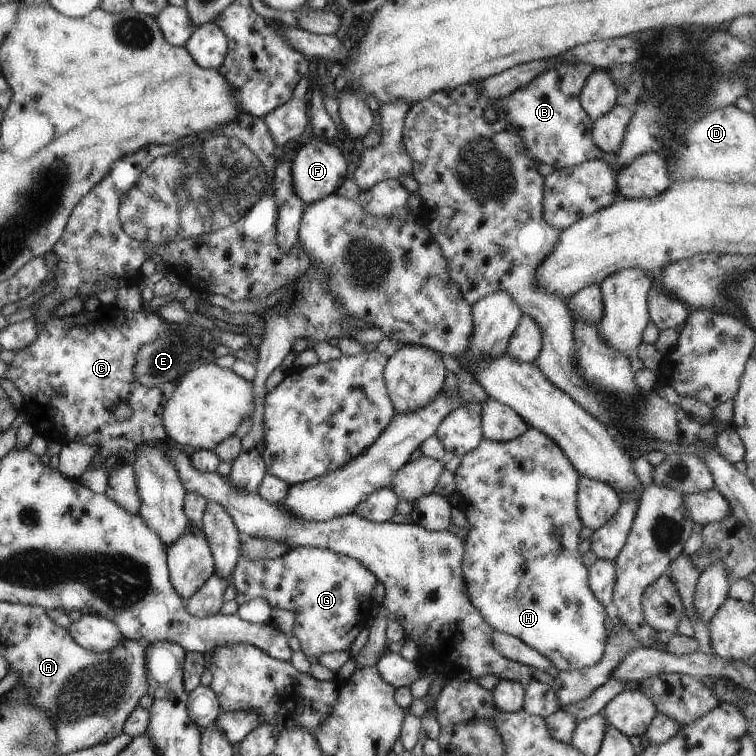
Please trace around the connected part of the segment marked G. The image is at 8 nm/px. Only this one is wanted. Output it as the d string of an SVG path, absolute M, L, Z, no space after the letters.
M307 546L292 548L285 554L272 559L251 560L240 556L237 558L237 564L233 566L233 570L231 570L231 576L227 578L227 583L231 584L231 586L235 588L234 598L237 604L241 604L242 602L247 602L252 598L259 597L265 598L265 600L269 602L269 606L271 608L282 608L283 610L293 612L294 622L291 632L299 641L301 652L306 656L306 658L311 658L311 656L313 656L313 658L318 658L319 654L323 653L349 651L351 644L353 644L353 640L355 640L355 637L359 634L361 629L369 625L370 616L374 613L375 601L371 597L371 592L373 591L373 588L375 588L377 582L378 581L377 578L375 578L375 575L372 572L369 572L369 570L367 570L357 559L345 556L343 554L337 554L331 550L327 550L327 548Z

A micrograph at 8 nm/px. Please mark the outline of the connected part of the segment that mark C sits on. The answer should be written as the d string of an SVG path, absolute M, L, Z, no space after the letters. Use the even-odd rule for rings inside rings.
M106 307L92 312L83 308L79 314L47 318L37 338L15 353L2 378L9 380L21 394L23 402L17 410L29 417L28 423L35 432L43 432L46 441L53 440L61 445L77 442L85 446L95 446L97 453L93 455L91 466L105 466L111 459L118 458L119 450L129 453L145 442L163 443L167 438L161 414L163 404L173 394L175 384L165 382L155 388L141 386L139 382L135 382L133 366L135 354L141 344L171 334L169 326L170 323L165 319L145 308L127 311ZM119 402L127 402L127 406L131 408L131 416L125 422L117 422L109 410L109 407L113 408Z

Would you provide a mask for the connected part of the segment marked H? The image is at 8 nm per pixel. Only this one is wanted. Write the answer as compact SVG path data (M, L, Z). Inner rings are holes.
M528 427L521 436L512 438L507 442L495 442L481 437L481 442L469 450L468 453L461 455L461 460L452 473L455 484L455 492L460 497L460 507L464 512L468 528L462 535L464 542L463 560L461 570L465 580L467 597L471 606L481 614L481 618L490 626L493 631L510 634L524 642L527 646L536 650L558 671L567 671L580 669L595 664L604 651L607 630L605 630L605 616L611 611L611 608L604 607L593 592L589 590L588 568L581 564L581 554L577 550L579 546L579 532L584 526L581 526L581 520L577 518L576 490L579 475L575 472L569 459L563 454L563 451L545 434L541 434L533 427Z

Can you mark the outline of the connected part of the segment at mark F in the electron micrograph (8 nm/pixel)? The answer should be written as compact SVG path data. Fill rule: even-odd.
M317 138L311 144L301 146L295 152L295 157L291 160L291 184L293 184L293 194L299 197L305 205L311 204L321 198L325 198L343 182L346 177L347 164L345 158L333 144Z

